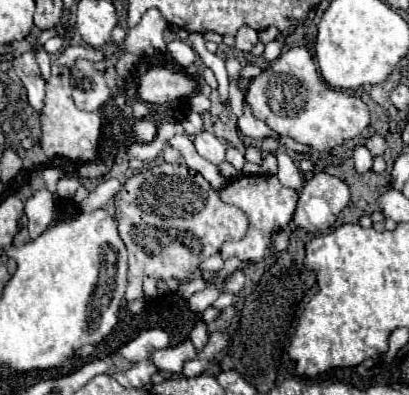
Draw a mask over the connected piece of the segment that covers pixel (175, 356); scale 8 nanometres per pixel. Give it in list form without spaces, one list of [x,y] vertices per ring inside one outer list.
[[[184,341],[178,347],[168,347],[168,349],[160,349],[160,351],[152,353],[150,361],[158,367],[158,371],[164,371],[170,375],[180,375],[184,363],[194,357],[196,357],[196,349],[192,347],[190,341]]]

